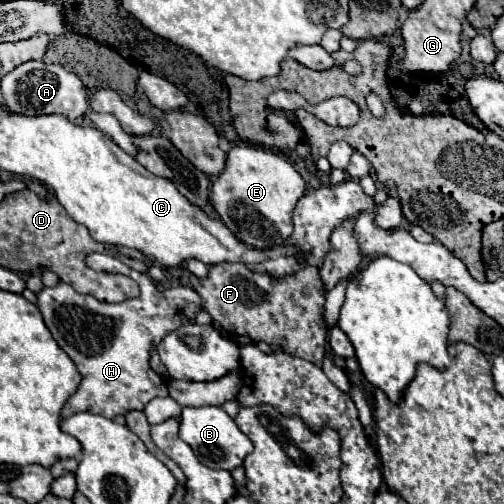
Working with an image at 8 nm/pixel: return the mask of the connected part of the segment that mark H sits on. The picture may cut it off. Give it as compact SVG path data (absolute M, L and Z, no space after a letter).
M93 253L85 262L94 270L130 276L142 288L142 296L120 304L106 304L94 296L82 296L70 284L60 282L56 288L42 288L38 294L38 310L58 346L76 362L82 374L82 384L64 404L62 418L76 412L114 418L130 410L142 410L156 396L168 396L166 380L150 368L150 352L154 342L160 344L166 334L184 324L192 324L202 310L202 300L188 286L158 292L150 276L128 268L116 256Z

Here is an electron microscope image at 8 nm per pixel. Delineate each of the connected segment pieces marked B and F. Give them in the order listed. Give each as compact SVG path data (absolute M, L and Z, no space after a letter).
M220 406L184 408L180 416L180 438L192 448L194 456L208 468L214 470L234 470L242 466L248 452L252 452L252 442L240 432L236 422Z
M216 264L204 280L190 276L190 286L202 296L204 310L212 316L212 326L238 346L266 342L284 352L322 366L326 356L326 330L322 322L324 290L318 268L302 268L290 278L272 278L252 272L242 264Z

